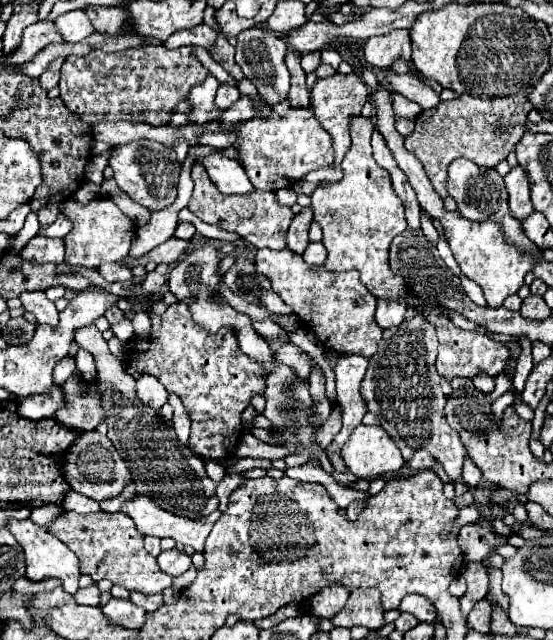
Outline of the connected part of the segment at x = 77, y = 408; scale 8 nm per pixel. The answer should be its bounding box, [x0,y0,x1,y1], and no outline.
[55,376,103,432]

